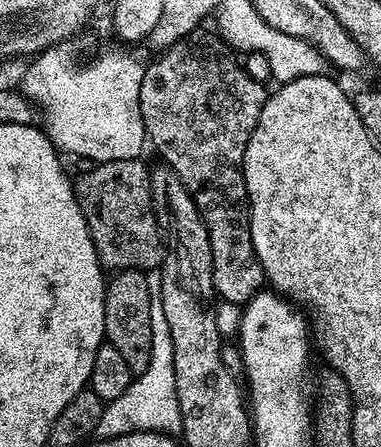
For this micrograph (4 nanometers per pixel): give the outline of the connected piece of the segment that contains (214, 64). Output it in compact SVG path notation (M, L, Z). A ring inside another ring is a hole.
M194 36L177 41L160 54L158 61L145 66L142 90L139 91L139 107L145 124L145 136L157 148L164 164L179 175L183 187L191 195L199 215L209 232L213 252L213 292L222 301L230 301L240 307L262 292L266 284L265 272L255 255L249 230L249 196L245 176L240 171L241 150L250 126L255 126L258 106L261 106L261 89L249 81L226 52L226 44L220 36Z

